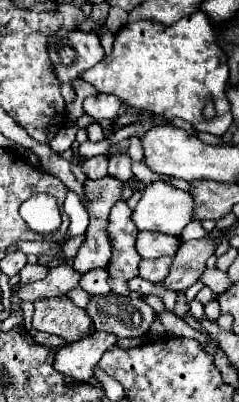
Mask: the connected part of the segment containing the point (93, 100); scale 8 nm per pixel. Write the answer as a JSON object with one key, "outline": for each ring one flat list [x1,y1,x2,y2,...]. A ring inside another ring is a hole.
{"outline":[[105,93,91,95,91,97,87,97,83,101,83,109,95,121,113,119,119,113,119,109,121,109,121,99,113,97,113,95,105,95]]}

